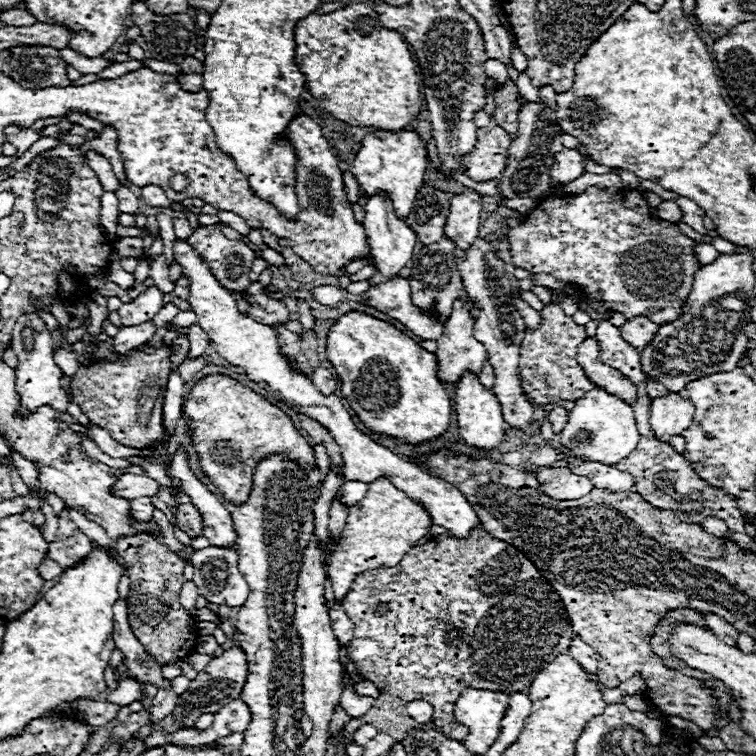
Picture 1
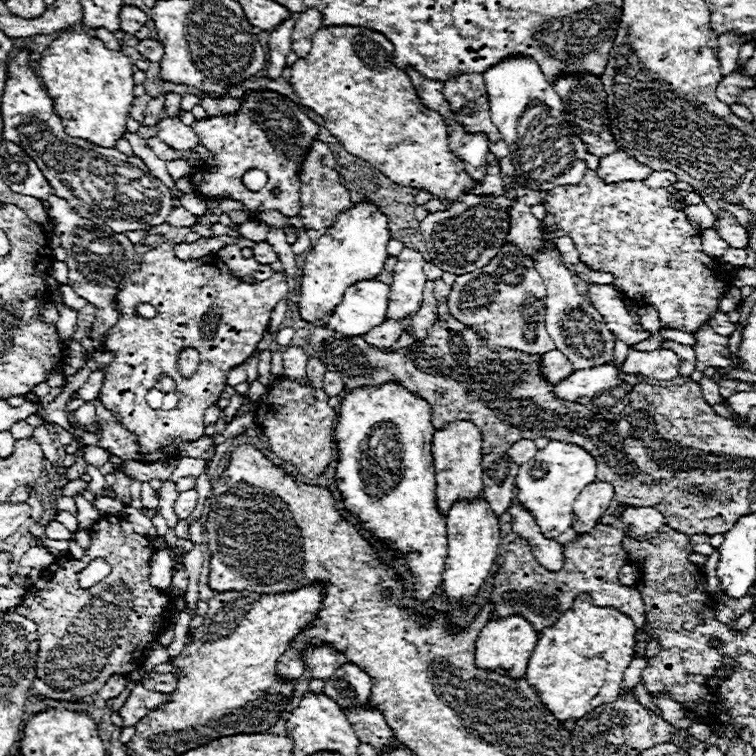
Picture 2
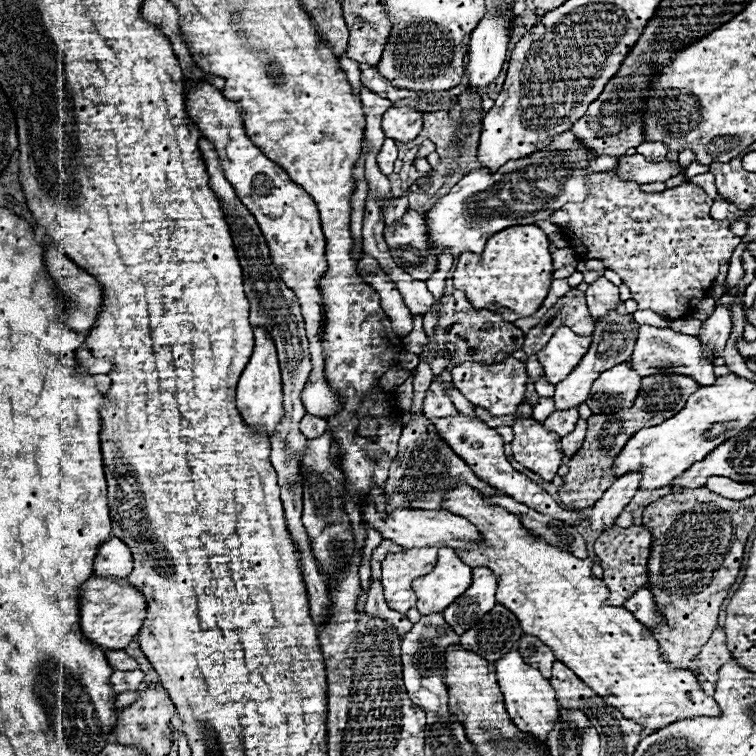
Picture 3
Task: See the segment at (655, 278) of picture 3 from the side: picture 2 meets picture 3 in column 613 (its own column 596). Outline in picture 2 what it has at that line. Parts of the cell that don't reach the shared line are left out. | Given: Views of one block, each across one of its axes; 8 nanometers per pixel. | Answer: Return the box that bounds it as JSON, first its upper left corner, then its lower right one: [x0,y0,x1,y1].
[546,170,728,332]

